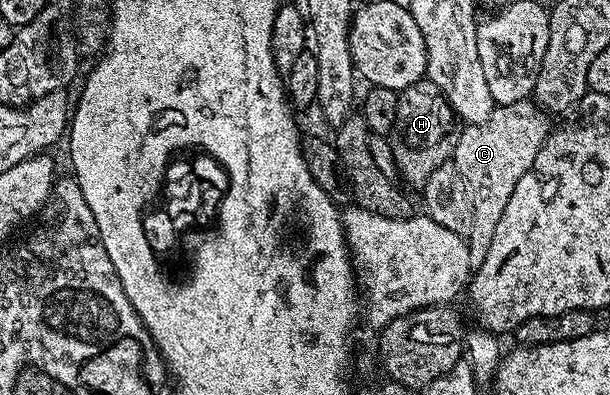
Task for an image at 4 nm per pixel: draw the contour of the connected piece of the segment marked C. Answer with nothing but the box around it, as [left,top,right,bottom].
[453,99,548,253]

